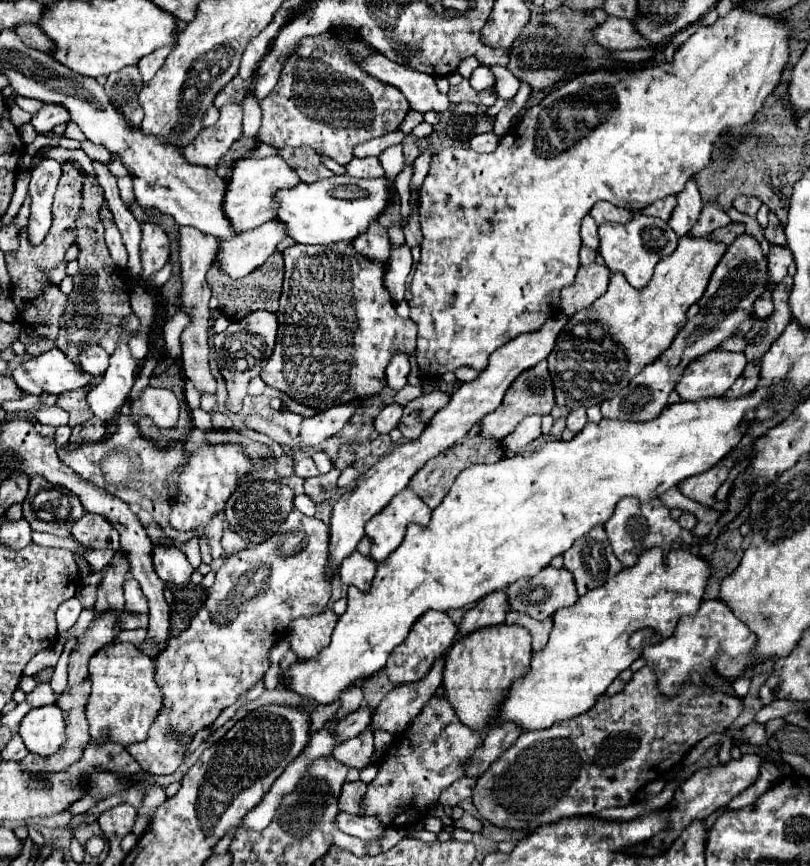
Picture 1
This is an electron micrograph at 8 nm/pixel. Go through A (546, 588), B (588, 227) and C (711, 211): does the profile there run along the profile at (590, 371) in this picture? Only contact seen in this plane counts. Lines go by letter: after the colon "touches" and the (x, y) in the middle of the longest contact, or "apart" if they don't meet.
A: apart
B: apart
C: touches (698, 236)

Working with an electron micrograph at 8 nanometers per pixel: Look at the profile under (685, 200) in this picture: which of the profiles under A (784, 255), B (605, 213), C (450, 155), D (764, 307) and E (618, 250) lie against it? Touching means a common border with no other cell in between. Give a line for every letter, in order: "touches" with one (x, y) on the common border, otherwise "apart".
A: apart
B: apart
C: touches (684, 186)
D: apart
E: touches (672, 229)

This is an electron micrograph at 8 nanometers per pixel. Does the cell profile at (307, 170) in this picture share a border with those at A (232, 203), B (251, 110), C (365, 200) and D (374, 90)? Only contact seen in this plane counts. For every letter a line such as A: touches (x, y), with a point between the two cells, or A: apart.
A: touches (291, 167)
B: apart
C: touches (319, 179)
D: touches (302, 146)

